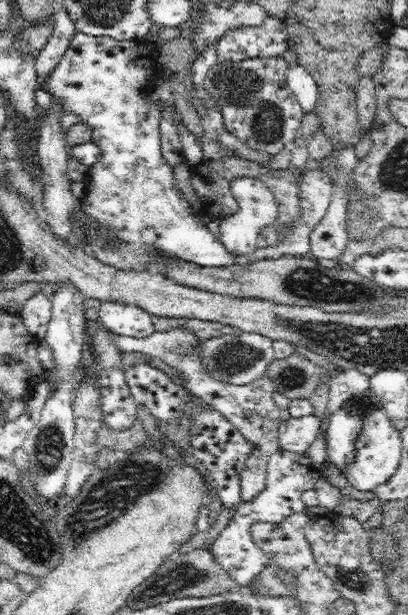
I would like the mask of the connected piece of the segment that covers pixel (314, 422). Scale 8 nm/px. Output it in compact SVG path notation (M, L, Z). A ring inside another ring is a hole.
M315 415L300 418L290 417L279 426L280 449L295 454L305 454L310 444L316 440L322 420Z

